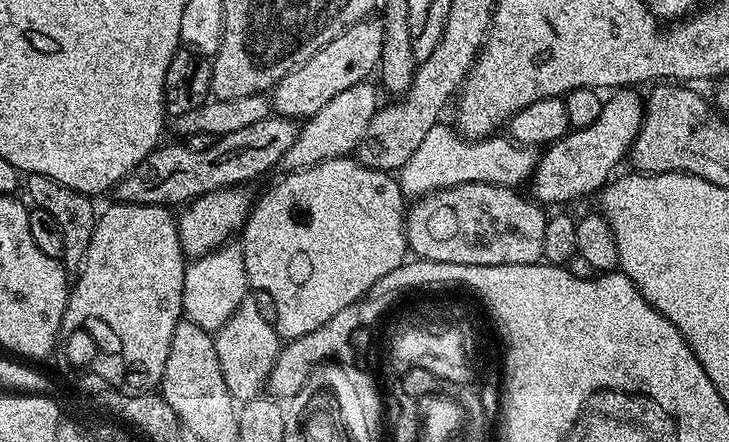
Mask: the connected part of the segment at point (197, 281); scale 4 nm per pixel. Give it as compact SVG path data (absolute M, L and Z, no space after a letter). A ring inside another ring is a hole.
M229 242L205 256L197 256L184 270L184 310L183 315L193 324L202 326L215 334L234 310L249 295L250 285L246 274L244 249L239 243Z

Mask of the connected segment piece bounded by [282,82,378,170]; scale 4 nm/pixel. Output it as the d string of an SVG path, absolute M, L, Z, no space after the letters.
M372 82L355 84L350 90L342 90L318 114L309 116L299 125L297 140L292 148L285 154L282 161L283 167L288 170L309 168L339 156L351 157L359 149L360 143L368 136L368 127L374 118L378 101L376 101L377 85Z

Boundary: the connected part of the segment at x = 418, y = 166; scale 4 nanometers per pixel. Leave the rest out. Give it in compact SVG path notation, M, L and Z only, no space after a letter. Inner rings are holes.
M437 122L426 138L422 138L418 150L414 150L398 170L400 189L405 197L419 198L459 184L500 184L503 188L520 186L535 172L537 153L531 147L513 142L507 135L500 135L469 138L461 136L455 127L447 128L444 122Z

